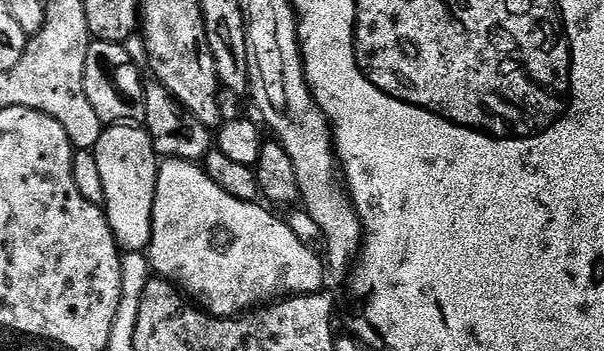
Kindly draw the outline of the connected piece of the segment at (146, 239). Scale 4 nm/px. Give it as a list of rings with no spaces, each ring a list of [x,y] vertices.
[[[136,124],[109,125],[100,134],[94,151],[98,176],[102,178],[102,192],[104,193],[102,209],[108,216],[108,226],[112,230],[112,236],[115,238],[117,246],[124,252],[147,251],[152,239],[152,209],[154,208],[154,192],[156,191],[158,155],[147,129],[137,126]]]

